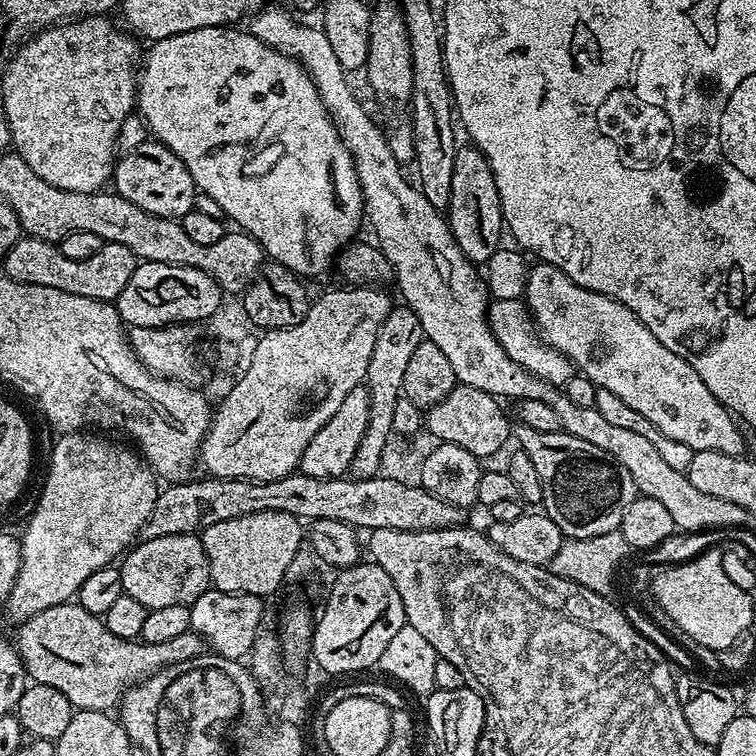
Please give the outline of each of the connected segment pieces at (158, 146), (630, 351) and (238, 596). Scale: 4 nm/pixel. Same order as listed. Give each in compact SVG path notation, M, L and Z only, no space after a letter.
M155 138L138 146L138 150L123 153L115 161L114 191L126 198L126 202L134 202L134 206L142 206L142 210L167 220L179 220L192 211L198 193L194 178L190 178L190 170L186 170L186 162Z
M543 262L533 263L529 267L528 281L526 282L523 299L526 301L528 311L531 312L532 318L536 322L536 331L544 337L550 347L562 354L566 354L566 358L570 358L575 371L586 378L590 378L590 382L594 382L597 388L605 388L610 390L610 394L618 394L618 398L622 398L622 402L626 402L626 406L631 406L633 410L638 410L638 414L642 414L642 418L647 418L649 422L654 422L654 426L658 426L658 430L662 430L662 434L666 434L666 438L674 438L674 442L683 442L685 446L690 446L693 452L714 450L718 454L745 455L746 436L743 431L740 433L741 425L738 423L737 417L729 412L722 402L718 402L718 398L714 398L714 394L710 394L706 382L702 382L702 378L698 378L698 370L694 370L691 360L678 358L678 354L674 354L674 350L669 350L666 346L662 346L662 342L658 342L658 338L654 338L654 334L650 334L650 330L646 330L644 323L629 308L622 306L622 302L618 302L606 294L598 294L594 290L579 288L560 268L555 268L553 264Z
M209 587L202 598L190 605L191 631L203 636L215 655L227 660L243 661L251 653L256 635L262 631L263 624L260 623L264 620L264 604L265 601L254 594L223 592Z

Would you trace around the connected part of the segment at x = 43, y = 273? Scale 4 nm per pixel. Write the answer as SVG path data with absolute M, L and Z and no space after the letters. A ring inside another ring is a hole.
M24 236L2 258L3 275L18 282L30 282L38 286L54 286L66 294L78 294L82 298L94 298L114 302L118 294L126 287L126 282L134 278L137 266L134 250L126 250L121 244L101 243L98 254L91 258L74 260L66 258L62 250L51 240L39 240L33 236Z

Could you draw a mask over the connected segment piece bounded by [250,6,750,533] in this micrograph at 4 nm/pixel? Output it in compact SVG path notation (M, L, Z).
M269 6L257 12L250 20L251 34L254 38L266 42L274 50L293 56L308 71L308 76L314 82L346 150L350 150L352 165L358 174L360 193L364 199L364 220L367 227L369 224L376 231L375 243L390 262L394 284L400 287L400 300L417 315L421 330L427 340L434 342L434 346L438 346L438 350L446 354L446 359L450 361L450 367L454 369L457 381L466 386L474 386L474 390L482 390L491 396L503 398L505 401L508 399L512 400L511 402L522 400L546 402L546 406L550 406L550 410L558 414L558 422L563 431L574 434L574 438L582 438L582 442L590 442L590 446L598 446L598 450L605 452L615 464L622 465L630 474L630 478L634 478L634 486L639 495L654 498L654 502L662 502L662 506L666 506L670 518L674 518L677 529L681 533L738 528L747 525L750 517L746 510L742 510L742 506L734 506L734 502L725 502L722 498L702 494L702 490L697 490L694 482L690 482L687 472L673 470L658 455L658 449L643 434L614 426L609 420L602 418L602 414L598 414L596 407L574 406L574 402L570 402L570 398L566 398L557 385L548 384L542 378L530 374L530 370L518 366L518 362L514 362L514 358L510 358L506 350L502 350L498 338L494 338L488 325L490 303L488 285L485 284L477 265L468 260L466 254L462 254L458 242L454 242L454 234L450 230L445 213L441 209L430 206L430 202L426 202L426 194L422 194L411 179L408 181L404 177L405 169L394 158L381 125L379 123L376 125L372 121L371 114L360 105L360 100L356 97L351 82L348 81L351 80L349 73L344 71L342 62L338 62L338 57L334 54L334 49L330 46L323 27L316 25L315 28L312 24L299 24L295 20L297 19L295 15L288 14L275 6Z

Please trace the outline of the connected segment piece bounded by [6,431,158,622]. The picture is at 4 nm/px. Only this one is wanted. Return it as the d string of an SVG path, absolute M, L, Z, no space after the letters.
M78 431L61 435L60 441L53 446L40 501L24 528L24 536L19 537L22 566L6 605L6 611L16 622L42 614L42 610L50 610L50 606L69 603L94 570L102 570L102 566L119 561L137 543L146 518L150 518L150 510L154 510L158 477L143 459L131 447L115 444L112 438L100 434L84 435L88 434Z

